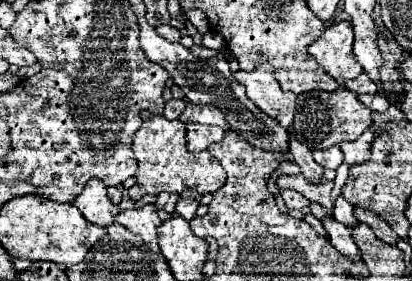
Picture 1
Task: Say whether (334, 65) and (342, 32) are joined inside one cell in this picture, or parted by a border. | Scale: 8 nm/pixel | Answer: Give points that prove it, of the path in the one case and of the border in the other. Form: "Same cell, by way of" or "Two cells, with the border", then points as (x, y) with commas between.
Same cell, by way of (329, 47)

